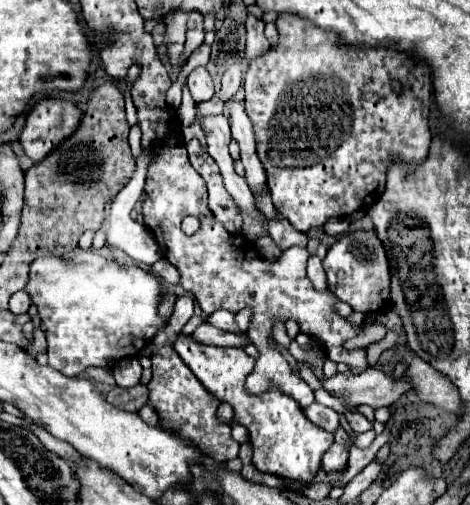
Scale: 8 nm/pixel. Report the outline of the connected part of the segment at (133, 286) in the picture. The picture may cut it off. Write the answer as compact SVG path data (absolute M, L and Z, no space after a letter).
M76 248L66 258L36 258L30 266L30 280L24 290L28 292L32 304L38 308L38 316L46 326L48 364L64 376L78 376L90 366L112 372L112 366L120 362L120 358L138 356L144 348L144 342L150 342L164 328L164 318L158 314L158 288L158 278L138 266L120 266L92 250Z

